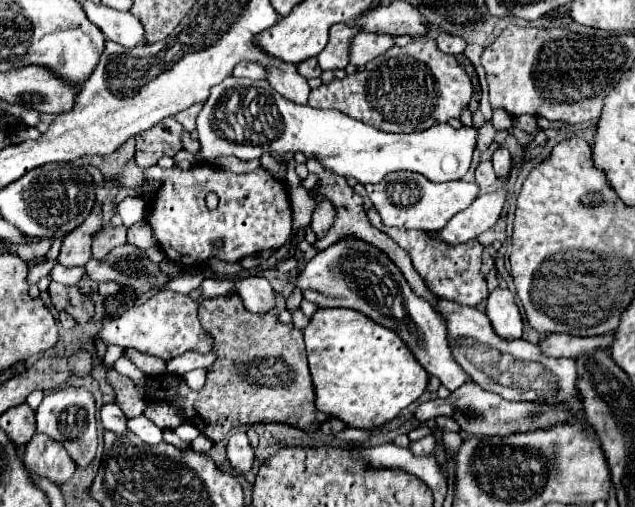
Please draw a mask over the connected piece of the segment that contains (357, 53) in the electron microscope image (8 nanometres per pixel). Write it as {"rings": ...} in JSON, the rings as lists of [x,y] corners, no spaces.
{"rings":[[[362,31],[352,39],[350,63],[352,65],[366,65],[368,61],[386,53],[390,47],[394,47],[394,37],[384,35],[384,33]]]}

